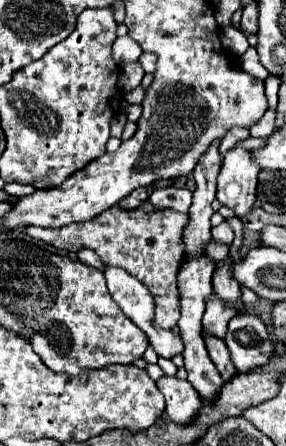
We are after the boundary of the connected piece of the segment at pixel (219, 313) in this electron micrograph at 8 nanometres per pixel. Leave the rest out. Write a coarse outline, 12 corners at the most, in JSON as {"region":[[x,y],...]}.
{"region":[[209,296],[203,334],[223,338],[237,314],[219,296]]}

